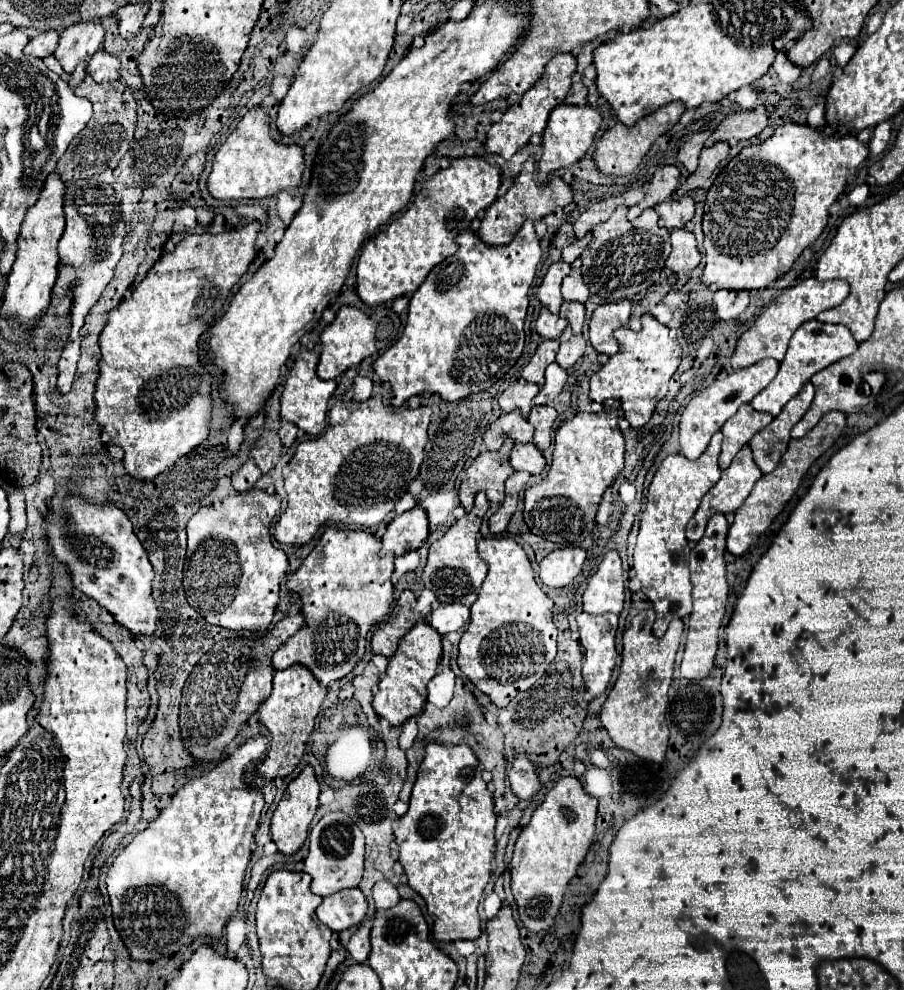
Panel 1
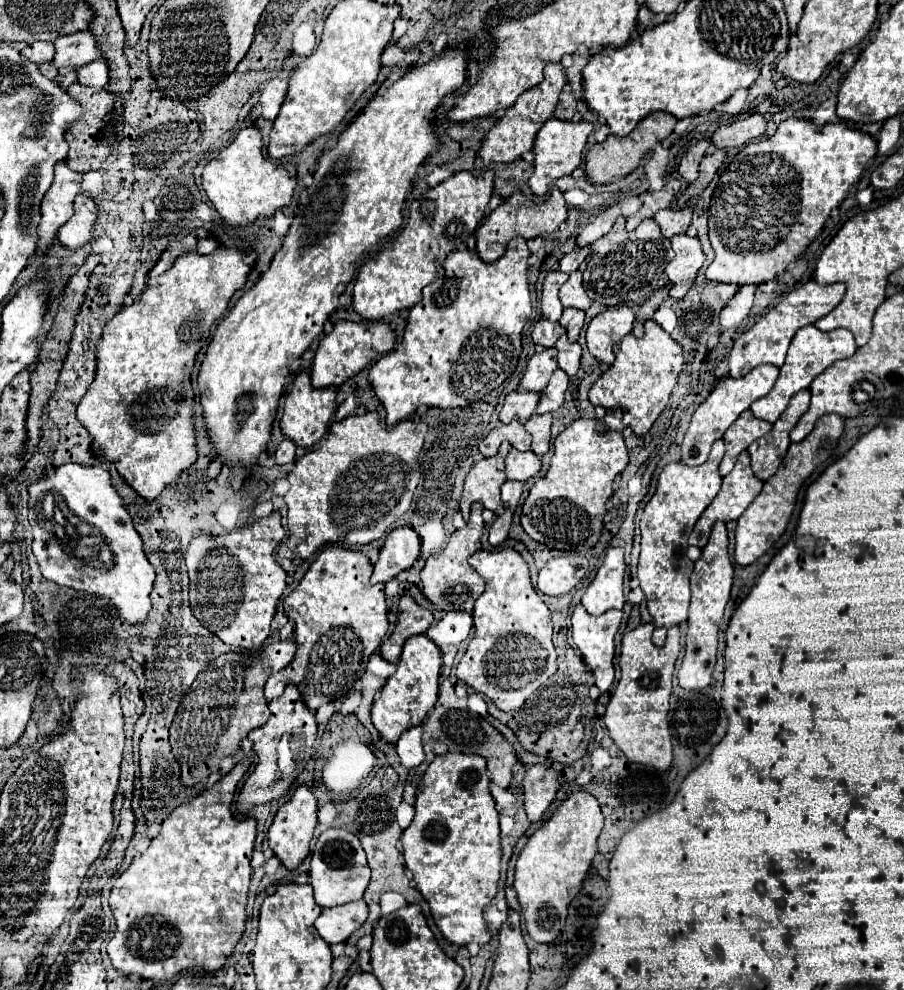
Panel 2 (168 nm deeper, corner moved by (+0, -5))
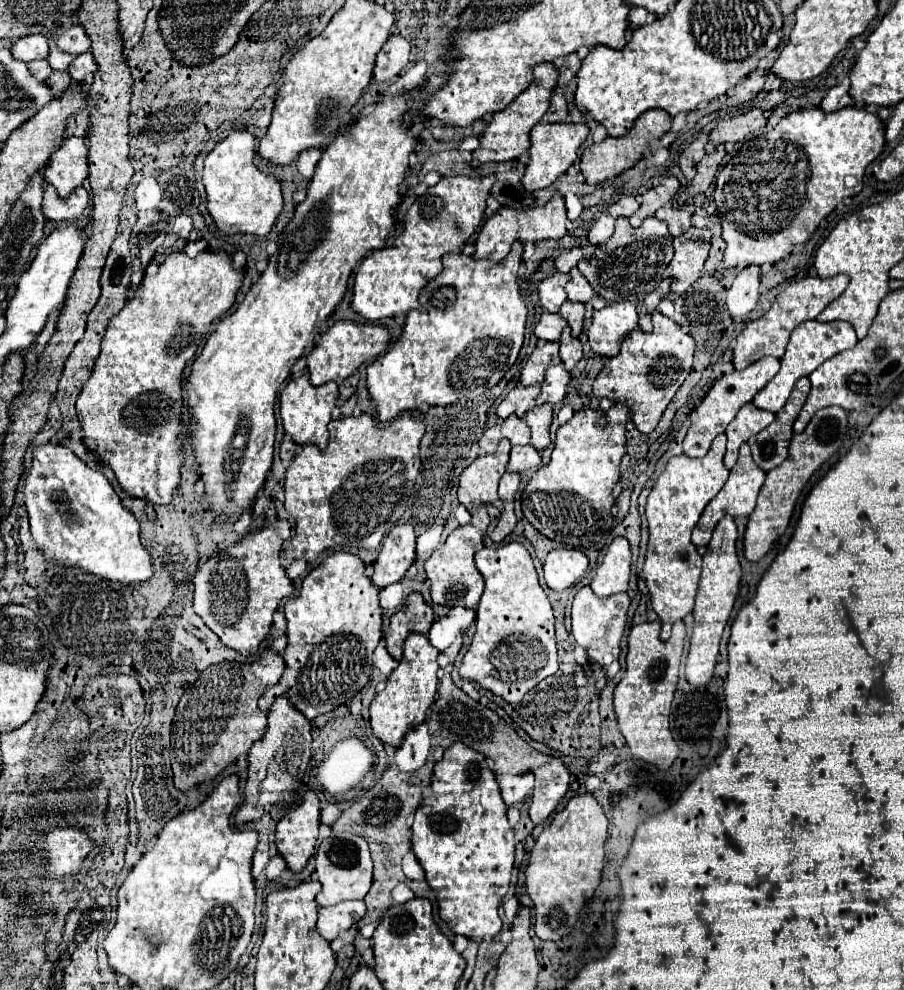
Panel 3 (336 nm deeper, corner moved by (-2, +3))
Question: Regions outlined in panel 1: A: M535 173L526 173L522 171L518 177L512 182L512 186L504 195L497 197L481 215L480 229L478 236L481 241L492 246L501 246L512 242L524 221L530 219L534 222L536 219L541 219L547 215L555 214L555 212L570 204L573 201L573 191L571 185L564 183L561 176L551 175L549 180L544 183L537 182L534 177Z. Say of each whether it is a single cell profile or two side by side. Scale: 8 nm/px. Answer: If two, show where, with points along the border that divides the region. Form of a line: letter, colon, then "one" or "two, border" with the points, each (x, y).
A: one

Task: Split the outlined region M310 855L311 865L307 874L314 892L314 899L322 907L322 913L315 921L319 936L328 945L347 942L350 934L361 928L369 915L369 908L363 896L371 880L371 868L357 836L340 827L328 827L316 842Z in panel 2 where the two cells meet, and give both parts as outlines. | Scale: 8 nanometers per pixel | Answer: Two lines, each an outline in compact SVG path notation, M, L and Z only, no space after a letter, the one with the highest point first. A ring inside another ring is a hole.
M328 827L322 832L315 846L314 852L310 853L312 859L307 875L316 904L322 908L332 908L363 899L371 880L371 868L357 836L345 828Z
M363 899L323 908L315 921L315 928L328 945L347 942L350 934L361 928L368 915L369 908Z

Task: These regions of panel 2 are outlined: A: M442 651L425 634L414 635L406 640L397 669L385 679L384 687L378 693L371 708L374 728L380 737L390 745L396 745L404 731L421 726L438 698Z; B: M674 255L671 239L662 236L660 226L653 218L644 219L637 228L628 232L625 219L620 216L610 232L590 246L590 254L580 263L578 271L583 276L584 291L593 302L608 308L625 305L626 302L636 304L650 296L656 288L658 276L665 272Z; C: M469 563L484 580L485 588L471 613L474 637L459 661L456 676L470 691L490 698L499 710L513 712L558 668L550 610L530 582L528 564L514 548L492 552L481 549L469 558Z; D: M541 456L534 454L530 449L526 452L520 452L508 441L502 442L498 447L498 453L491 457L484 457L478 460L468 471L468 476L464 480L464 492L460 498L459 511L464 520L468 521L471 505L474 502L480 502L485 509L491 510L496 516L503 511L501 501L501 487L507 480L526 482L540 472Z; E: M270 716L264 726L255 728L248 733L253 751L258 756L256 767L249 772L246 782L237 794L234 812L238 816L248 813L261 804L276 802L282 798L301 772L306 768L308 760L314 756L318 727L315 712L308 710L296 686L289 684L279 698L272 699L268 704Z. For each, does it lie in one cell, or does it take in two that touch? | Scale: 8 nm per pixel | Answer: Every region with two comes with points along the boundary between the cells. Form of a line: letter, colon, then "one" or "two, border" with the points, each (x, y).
A: one
B: one
C: one
D: two, border (512, 447), (504, 458), (504, 472), (507, 479)
E: one

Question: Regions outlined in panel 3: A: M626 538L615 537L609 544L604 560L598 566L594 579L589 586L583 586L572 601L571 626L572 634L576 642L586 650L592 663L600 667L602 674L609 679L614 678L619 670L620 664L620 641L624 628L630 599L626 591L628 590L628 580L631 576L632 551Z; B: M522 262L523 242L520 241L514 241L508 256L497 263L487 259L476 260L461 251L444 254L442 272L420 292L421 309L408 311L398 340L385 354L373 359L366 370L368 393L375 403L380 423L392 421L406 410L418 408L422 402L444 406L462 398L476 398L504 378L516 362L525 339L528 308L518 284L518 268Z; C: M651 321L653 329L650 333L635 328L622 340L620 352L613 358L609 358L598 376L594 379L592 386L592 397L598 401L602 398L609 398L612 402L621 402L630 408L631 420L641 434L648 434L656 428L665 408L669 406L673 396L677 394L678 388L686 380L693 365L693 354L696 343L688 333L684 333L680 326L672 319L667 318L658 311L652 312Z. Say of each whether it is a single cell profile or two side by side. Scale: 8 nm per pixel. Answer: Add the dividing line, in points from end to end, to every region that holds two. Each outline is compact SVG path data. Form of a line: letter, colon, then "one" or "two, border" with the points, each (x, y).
A: two, border (589, 586), (598, 597), (607, 597), (622, 591), (625, 593)
B: one
C: one

